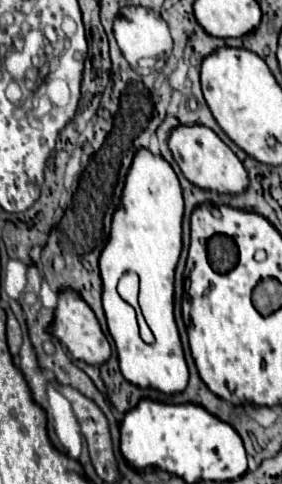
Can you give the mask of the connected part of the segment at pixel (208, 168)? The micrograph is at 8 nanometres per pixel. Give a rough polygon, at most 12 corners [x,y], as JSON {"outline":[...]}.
{"outline":[[177,125],[169,149],[201,189],[243,193],[247,171],[205,125]]}

